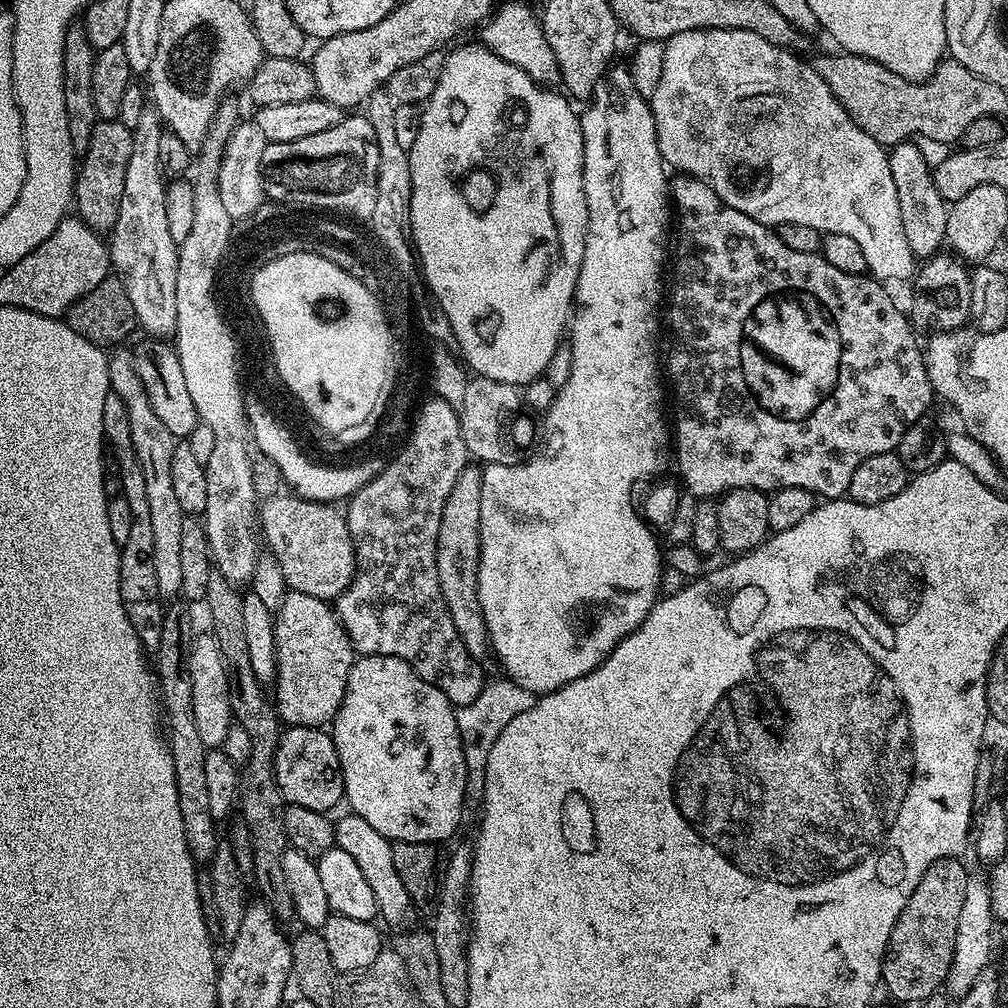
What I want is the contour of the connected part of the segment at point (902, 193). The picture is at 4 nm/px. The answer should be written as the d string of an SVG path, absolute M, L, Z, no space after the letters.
M905 142L895 145L888 152L890 174L894 178L894 186L898 190L898 210L902 210L902 226L906 230L906 240L910 242L910 250L917 258L935 256L945 247L946 224L949 201L938 194L938 186L934 186L932 177L933 165L928 164L924 152L916 142Z

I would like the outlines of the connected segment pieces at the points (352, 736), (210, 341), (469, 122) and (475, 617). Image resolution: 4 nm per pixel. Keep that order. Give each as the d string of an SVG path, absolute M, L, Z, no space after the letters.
M360 656L353 659L352 669L346 678L346 694L338 714L330 725L332 741L338 750L338 762L342 766L342 778L344 779L344 800L349 804L355 815L366 818L378 834L382 834L390 841L422 842L423 844L439 845L440 840L448 840L456 832L460 824L460 815L466 805L466 786L468 785L468 771L466 770L466 758L462 754L462 738L458 734L458 722L456 721L456 708L442 694L440 688L436 688L430 682L426 682L417 674L405 660L396 656Z
M178 308L174 347L181 360L182 375L190 390L199 419L210 430L214 430L214 451L206 470L206 510L203 514L204 529L208 545L212 551L214 568L219 575L226 577L233 586L247 585L254 574L258 549L258 499L256 500L256 480L252 477L252 460L248 457L250 448L250 429L248 416L244 413L244 389L241 387L241 372L237 361L237 340L228 340L216 308Z
M483 43L464 44L461 48L456 48L444 60L444 73L441 71L436 77L436 85L434 86L434 94L430 94L427 104L423 105L420 114L420 129L418 130L418 138L414 138L414 146L409 150L409 170L410 170L410 186L412 193L410 194L409 204L409 222L411 224L410 239L414 245L415 255L418 257L418 268L422 273L422 280L430 293L431 299L442 306L442 310L446 314L446 318L450 318L450 330L456 339L455 347L460 348L459 355L462 357L463 363L477 376L485 376L486 378L494 378L498 382L506 382L507 384L515 384L523 386L545 375L552 364L552 359L556 356L556 347L560 344L560 339L565 339L566 329L570 324L570 317L574 312L574 301L576 299L576 283L578 282L578 274L582 270L582 260L584 251L586 250L586 234L588 233L588 207L586 206L586 190L584 189L584 143L582 142L582 130L580 129L580 118L577 109L572 109L567 95L561 94L559 91L553 90L548 86L535 84L530 78L530 74L526 74L526 70L518 70L518 66L514 66L510 62L506 62L502 58L498 58L498 54L494 54L489 48L485 48Z
M469 466L458 474L454 490L442 506L442 526L438 526L438 546L436 547L436 565L438 566L438 586L450 610L454 630L462 638L462 646L477 662L489 659L490 645L486 618L482 618L482 606L478 602L478 562L480 561L480 523L482 522L482 478L479 467Z

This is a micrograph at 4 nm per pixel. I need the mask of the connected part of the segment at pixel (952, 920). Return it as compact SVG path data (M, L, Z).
M956 858L935 860L926 870L926 874L922 874L922 882L914 886L914 894L910 894L910 902L906 902L902 914L898 914L898 922L894 922L894 930L890 934L888 951L884 953L884 964L880 967L880 974L883 991L888 991L900 1004L919 1006L926 998L937 995L945 987L954 959L955 934L958 932L958 918L961 916L970 873L968 868L964 869L959 864L960 862Z

